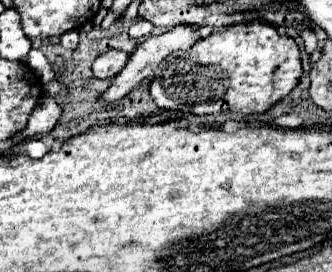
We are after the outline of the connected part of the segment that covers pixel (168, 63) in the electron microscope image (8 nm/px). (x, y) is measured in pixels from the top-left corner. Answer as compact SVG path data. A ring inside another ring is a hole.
M265 22L233 24L223 32L213 32L201 38L189 52L173 52L159 64L151 80L151 96L159 108L181 110L185 114L215 114L215 112L237 112L237 114L261 114L269 110L275 102L287 96L301 78L301 58L299 46L293 38L281 36L275 26Z

